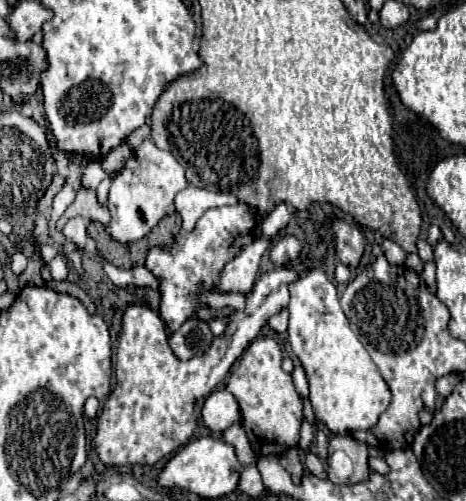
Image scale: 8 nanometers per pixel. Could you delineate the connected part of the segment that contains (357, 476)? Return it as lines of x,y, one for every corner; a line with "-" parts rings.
345,434
345,436
333,436
329,440
329,454
343,450
355,466
355,472
347,478
347,484
357,484
369,478
369,466
367,466
367,458
369,458
369,448
365,442
357,442
353,436

